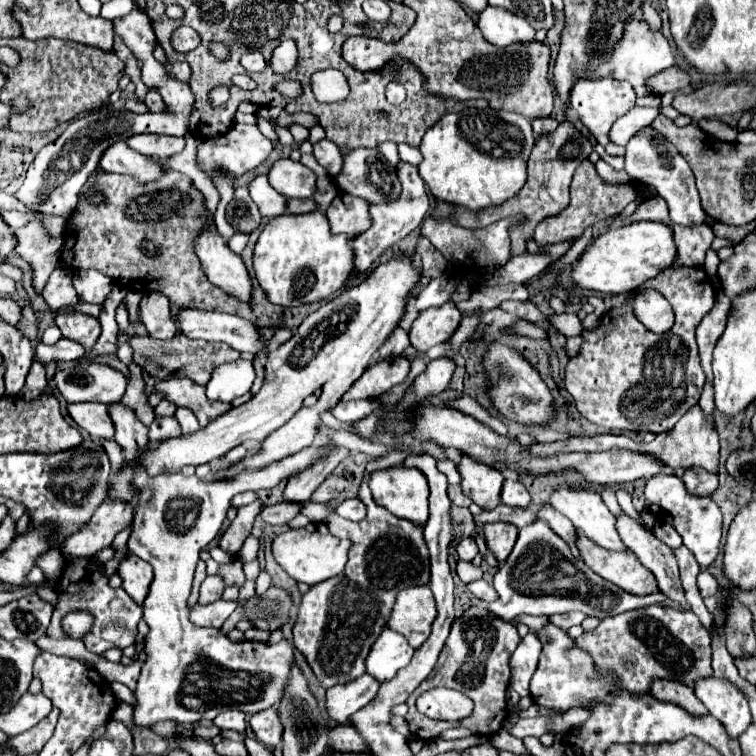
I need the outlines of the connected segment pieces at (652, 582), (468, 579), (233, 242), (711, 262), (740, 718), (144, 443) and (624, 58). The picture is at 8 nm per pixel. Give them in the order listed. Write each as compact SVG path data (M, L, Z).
M584 535L578 539L578 549L582 555L582 561L602 579L614 583L616 587L636 593L636 595L648 595L658 591L658 583L654 575L638 561L638 557L632 551L626 553L614 553L608 549L600 549L592 541L588 541Z
M458 561L458 577L460 577L464 583L472 583L472 581L482 579L482 569L480 569L480 567L474 567L472 563Z
M234 233L232 235L232 239L228 241L228 247L234 251L234 253L242 253L244 251L244 247L246 247L246 243L248 243L248 235L244 235L244 233Z
M708 249L708 253L706 253L706 261L704 261L704 269L706 269L706 273L708 273L710 277L716 277L716 269L718 269L718 265L720 265L720 257L716 255L714 249Z
M714 677L702 679L696 683L694 693L704 703L708 713L724 725L728 737L738 739L740 733L744 733L744 729L752 723L748 699L728 681Z
M120 403L110 405L110 417L116 427L114 441L124 449L126 465L136 465L136 457L142 457L148 451L148 427Z
M632 19L630 25L628 25L626 31L624 31L622 43L620 43L618 49L614 51L614 57L612 57L608 63L600 65L598 69L594 69L594 71L590 71L590 73L584 73L582 77L600 79L600 77L608 77L608 75L610 75L610 77L614 77L614 79L626 79L626 81L630 81L632 87L636 89L638 97L642 97L642 95L648 95L648 93L650 93L650 91L644 87L644 81L646 81L650 75L654 75L654 73L658 73L658 71L662 71L662 69L666 69L666 67L672 67L672 65L674 65L674 53L672 53L672 49L670 49L670 43L664 39L664 35L662 35L660 31L658 31L658 33L652 33L644 21Z

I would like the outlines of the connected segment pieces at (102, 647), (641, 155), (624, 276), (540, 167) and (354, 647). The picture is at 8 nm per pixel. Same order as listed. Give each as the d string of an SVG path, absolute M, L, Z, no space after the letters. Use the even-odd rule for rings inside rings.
M68 557L64 563L64 571L56 583L56 593L58 593L58 603L54 605L54 613L52 613L52 623L46 631L48 637L52 639L62 639L64 631L62 631L62 617L68 611L74 609L84 609L88 613L92 613L96 617L94 627L90 629L90 633L84 637L84 645L88 651L92 653L104 653L112 647L118 649L126 649L130 645L134 645L136 641L136 625L142 619L142 613L132 597L124 591L124 589L112 589L108 585L108 577L104 575L104 565L98 563L94 557Z
M642 127L626 145L626 173L644 185L656 187L658 195L666 199L670 209L670 219L680 225L692 225L692 223L704 223L704 209L700 205L700 197L694 185L694 173L680 155L680 151L660 137L660 133L652 133L652 127Z
M640 221L632 225L622 225L598 235L576 261L570 281L582 289L592 289L604 295L620 295L634 291L640 283L656 277L662 269L672 265L676 255L676 245L672 239L672 229L664 223Z
M568 119L562 121L556 131L536 137L536 145L534 145L534 149L530 153L530 159L528 159L528 181L524 183L524 189L516 197L504 201L504 205L494 205L492 209L482 209L480 213L468 213L468 209L460 209L460 213L458 211L454 213L456 223L476 229L476 227L486 227L486 225L490 225L498 219L524 215L524 223L512 227L512 255L524 253L526 251L524 237L530 237L534 233L534 227L544 217L556 215L568 205L568 199L570 199L568 197L568 187L570 187L570 181L572 181L572 173L580 165L582 159L588 159L592 149L594 147L592 147L590 139L586 139L574 127L574 123L570 123Z
M366 481L360 487L360 499L368 507L368 515L360 523L352 523L338 513L332 513L328 517L328 529L332 535L350 539L352 549L348 551L348 563L344 569L344 579L328 579L322 583L316 583L308 589L308 593L302 595L296 623L292 627L294 645L296 649L306 657L310 669L314 671L318 683L324 689L330 689L332 685L354 681L360 677L364 669L364 661L376 641L376 637L384 631L384 625L388 623L388 615L392 613L392 605L396 601L396 595L412 585L428 585L430 577L430 559L428 549L422 535L422 525L416 525L408 519L400 519L392 513L388 513L382 505L376 505Z

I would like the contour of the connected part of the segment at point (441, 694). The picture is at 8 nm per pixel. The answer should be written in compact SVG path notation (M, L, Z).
M446 687L422 693L416 701L416 707L430 719L442 721L462 721L472 713L472 701L464 693Z

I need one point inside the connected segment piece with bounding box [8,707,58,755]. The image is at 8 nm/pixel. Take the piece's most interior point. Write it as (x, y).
(31, 741)

